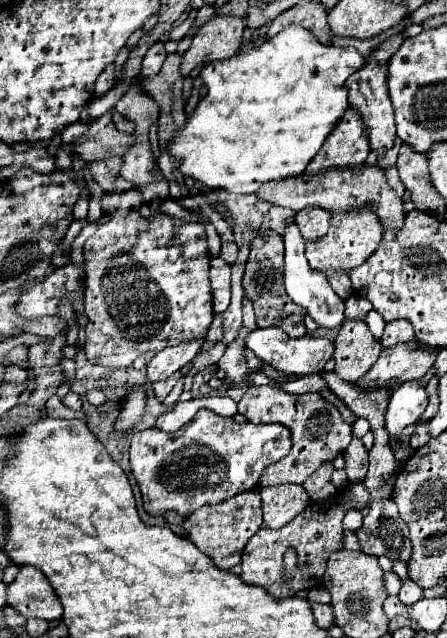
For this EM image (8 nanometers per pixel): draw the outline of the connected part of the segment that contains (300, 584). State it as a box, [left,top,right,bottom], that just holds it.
[242,481,370,597]

